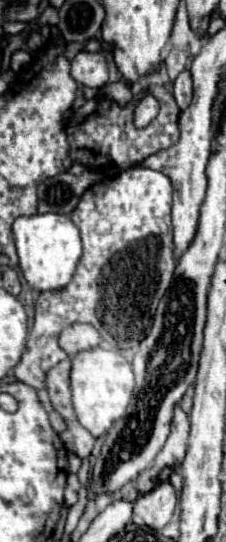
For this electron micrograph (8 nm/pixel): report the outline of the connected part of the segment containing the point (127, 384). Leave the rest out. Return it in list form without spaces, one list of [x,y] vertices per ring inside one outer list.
[[[95,347],[91,351],[81,351],[73,357],[71,369],[71,393],[73,393],[73,409],[77,421],[93,435],[101,437],[113,427],[117,419],[125,415],[125,407],[129,405],[129,395],[133,395],[135,377],[131,363],[117,351]]]

